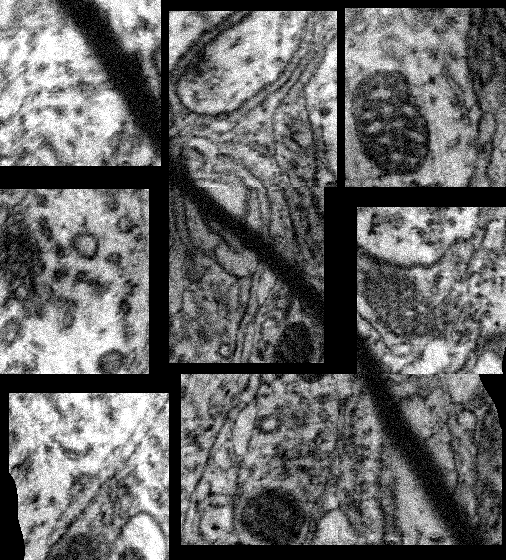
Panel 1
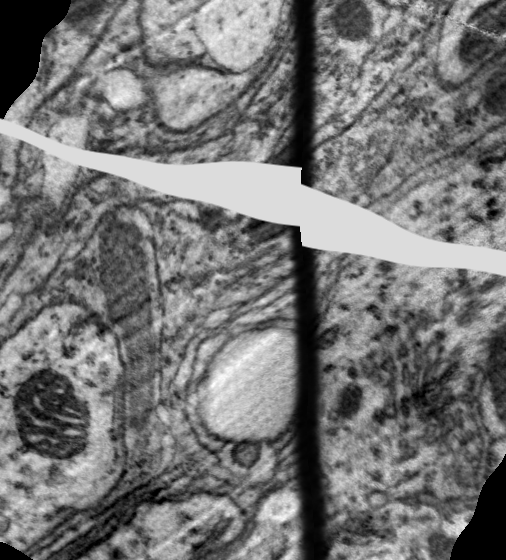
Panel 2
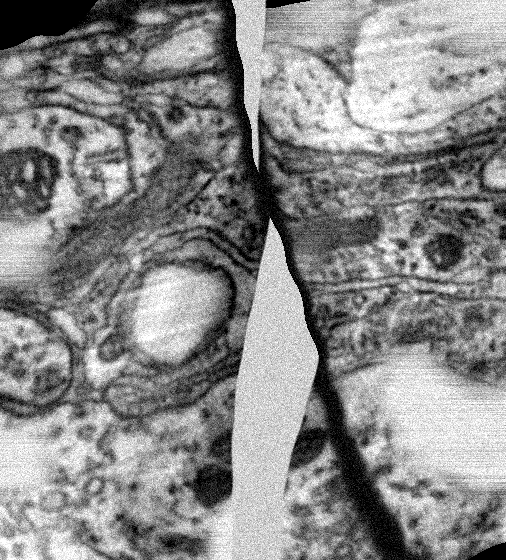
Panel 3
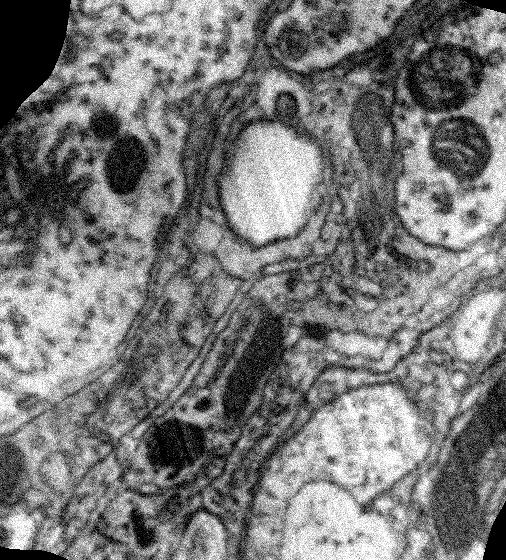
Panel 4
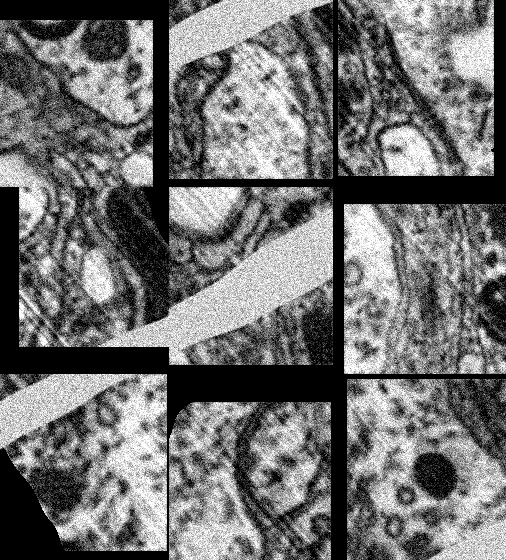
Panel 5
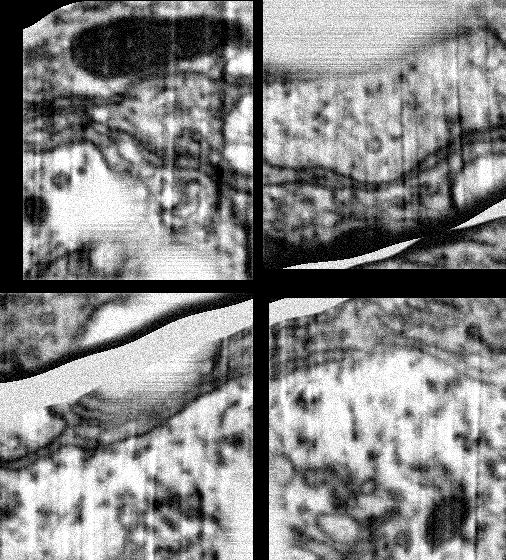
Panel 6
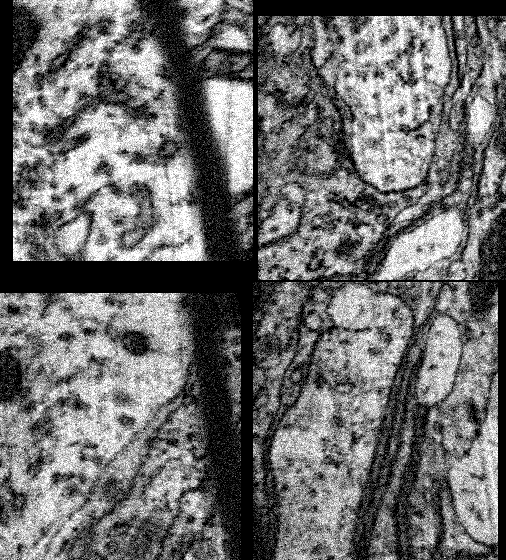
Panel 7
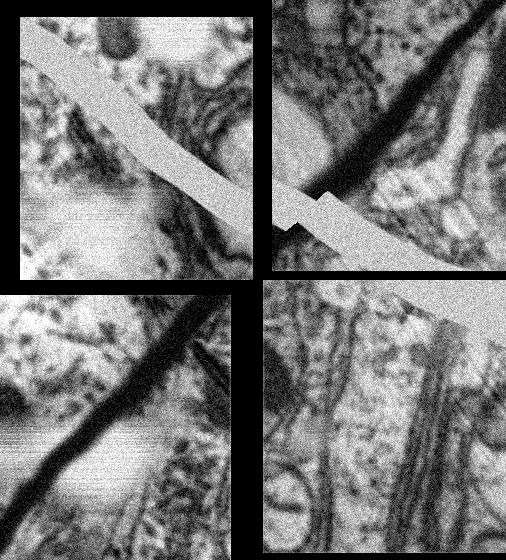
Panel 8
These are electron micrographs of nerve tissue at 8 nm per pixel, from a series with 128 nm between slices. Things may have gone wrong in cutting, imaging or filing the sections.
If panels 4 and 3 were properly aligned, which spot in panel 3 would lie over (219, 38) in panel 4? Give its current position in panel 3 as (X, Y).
(70, 444)

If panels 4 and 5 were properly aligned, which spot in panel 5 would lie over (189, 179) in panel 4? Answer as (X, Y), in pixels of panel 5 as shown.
(490, 447)

